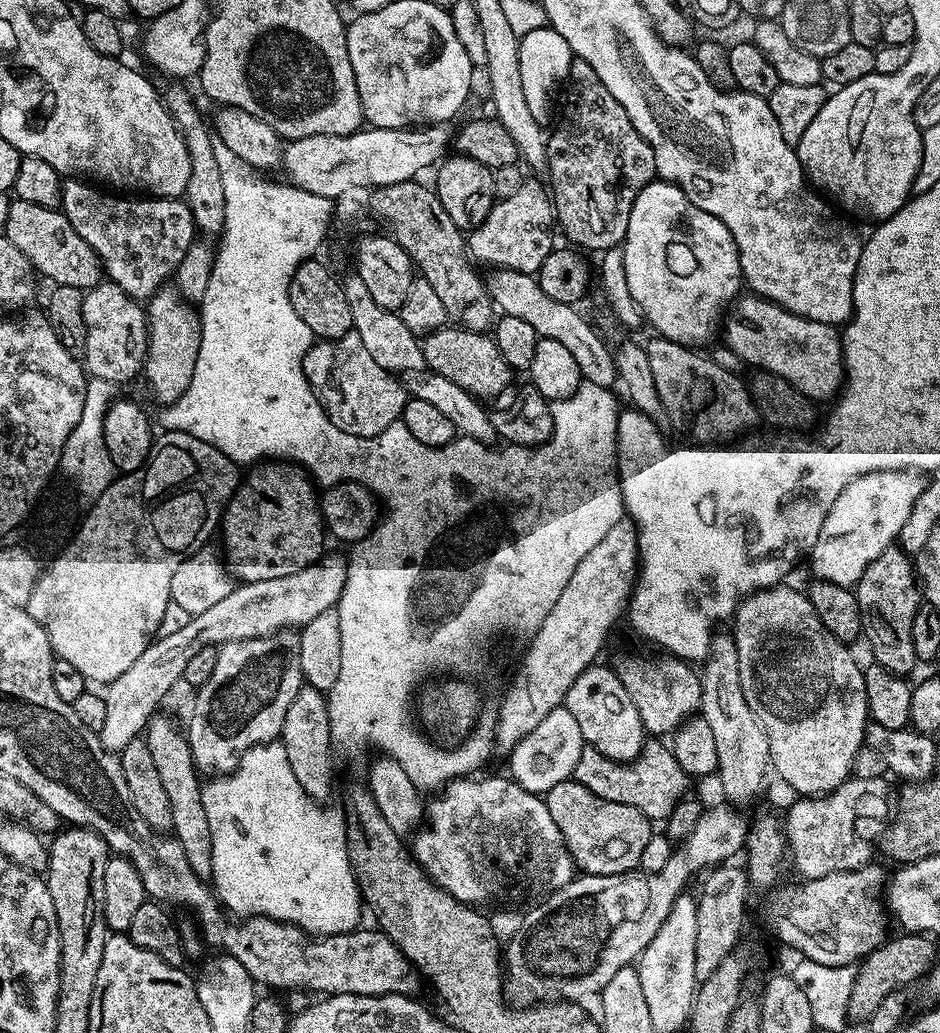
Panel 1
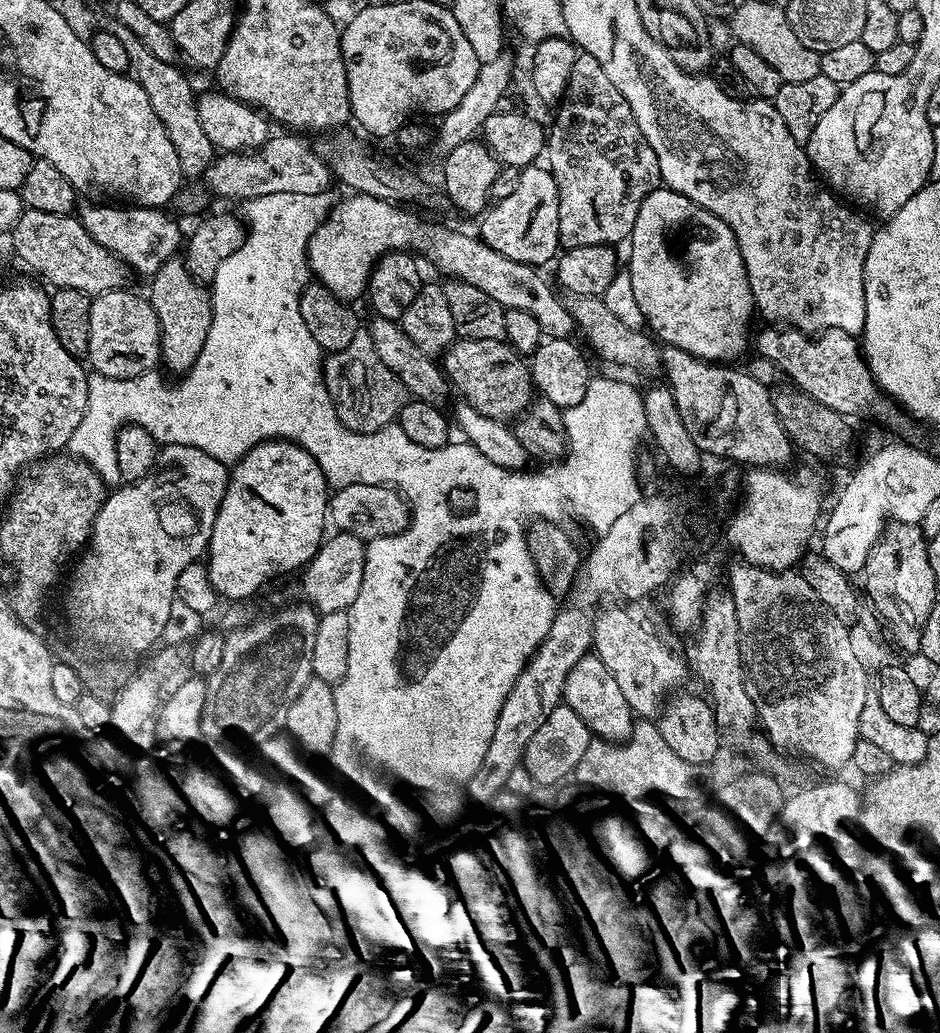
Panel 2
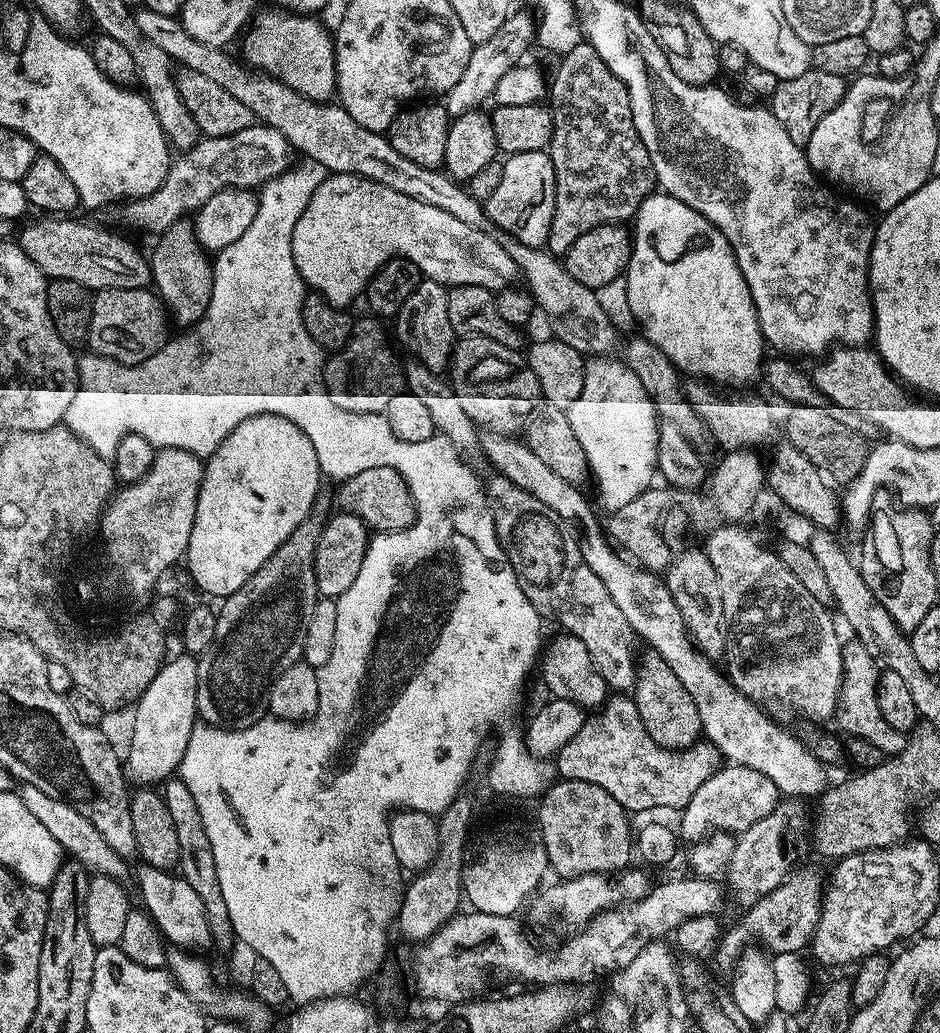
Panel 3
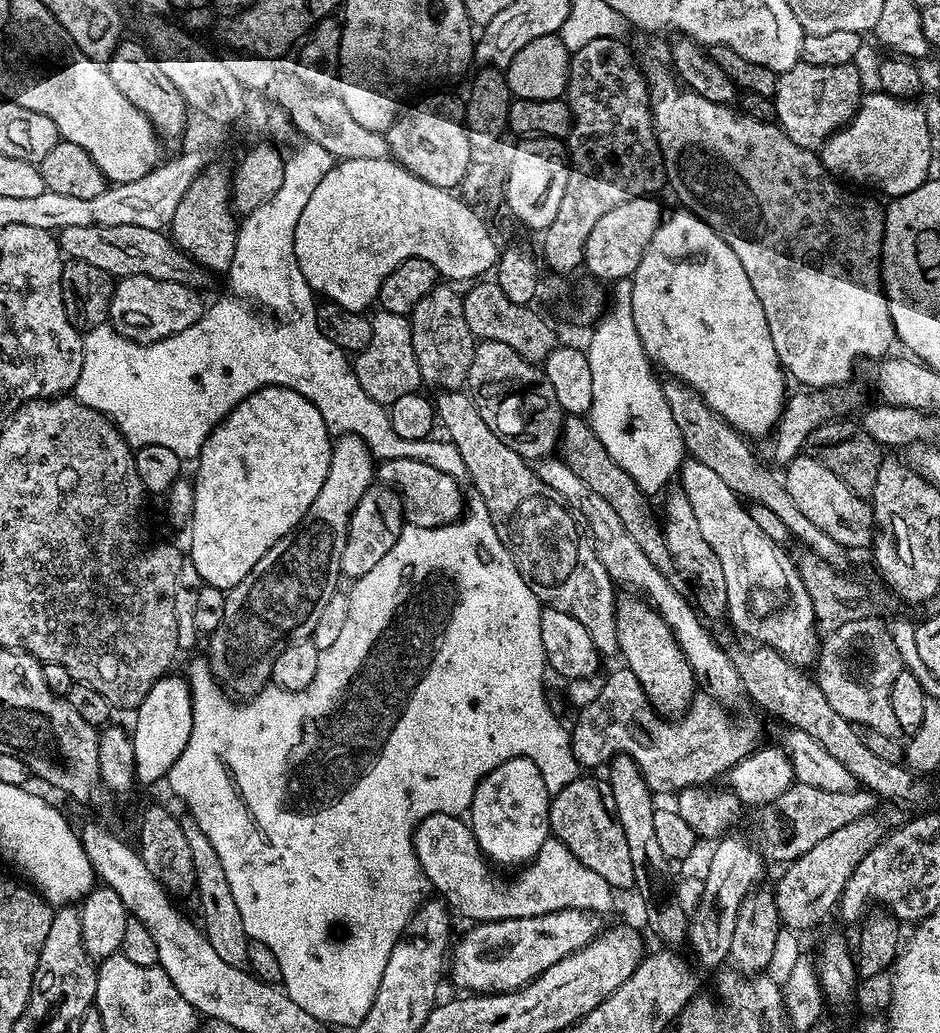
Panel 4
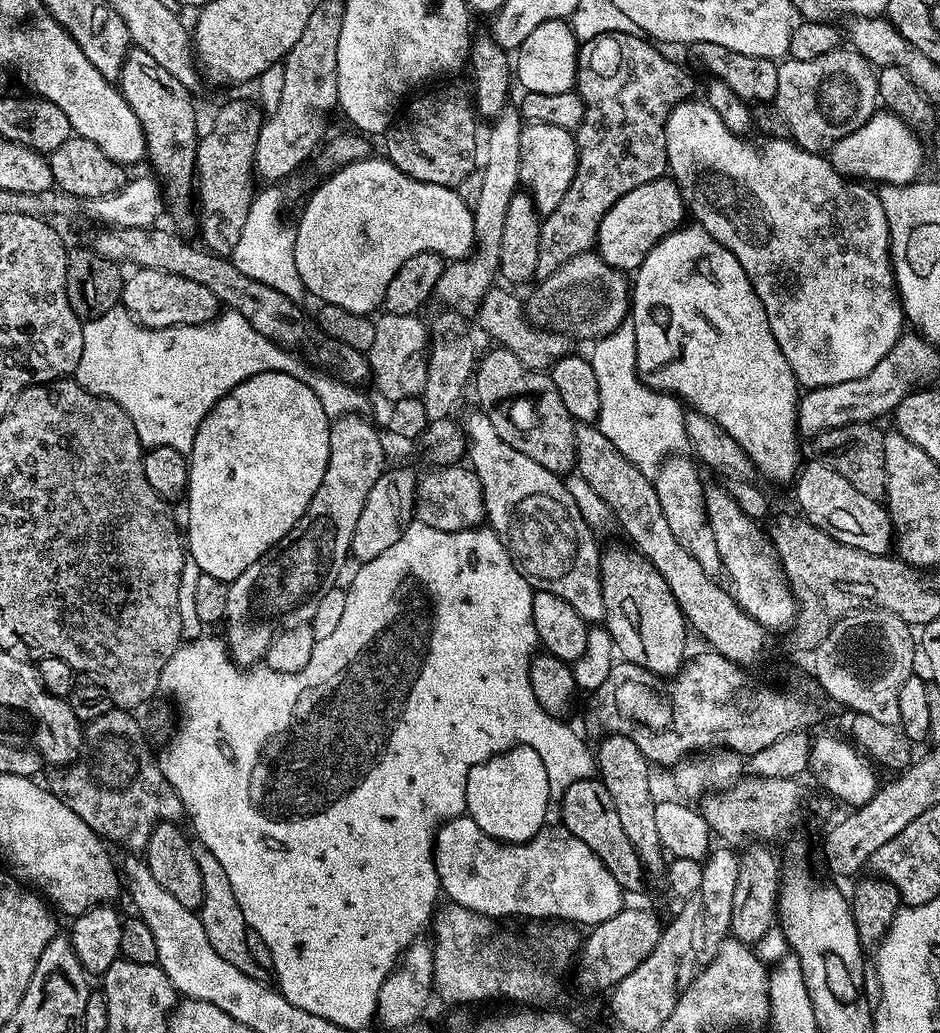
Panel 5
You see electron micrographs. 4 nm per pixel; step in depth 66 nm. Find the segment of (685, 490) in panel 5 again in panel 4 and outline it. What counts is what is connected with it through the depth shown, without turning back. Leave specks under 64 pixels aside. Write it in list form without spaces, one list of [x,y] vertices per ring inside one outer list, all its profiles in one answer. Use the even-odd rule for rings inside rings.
[[[675,490],[664,500],[664,516],[662,512],[662,527],[664,537],[666,538],[666,546],[672,555],[672,563],[675,571],[681,572],[684,576],[692,579],[692,584],[701,592],[699,607],[704,607],[703,615],[721,616],[723,617],[728,611],[728,603],[726,602],[726,574],[722,574],[722,562],[718,562],[718,554],[714,554],[714,550],[710,550],[710,542],[706,542],[706,538],[702,538],[702,530],[698,526],[698,518],[694,518],[694,510],[690,506],[690,498],[686,496],[684,491]]]

